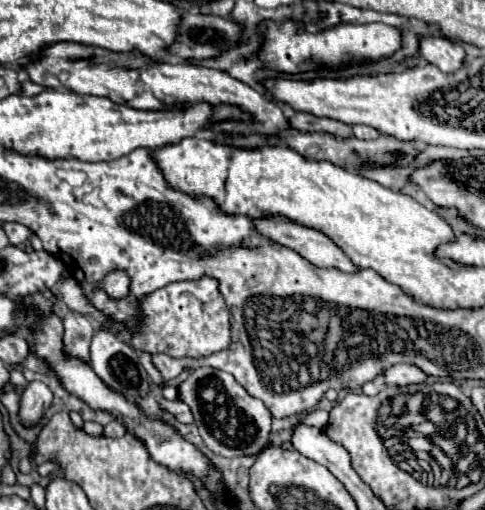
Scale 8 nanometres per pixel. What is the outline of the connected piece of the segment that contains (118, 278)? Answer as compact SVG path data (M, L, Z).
M111 272L103 280L103 288L111 298L121 298L129 290L129 278L125 276L125 272Z

